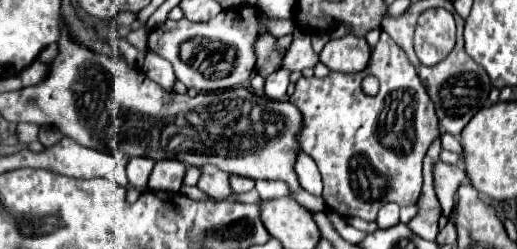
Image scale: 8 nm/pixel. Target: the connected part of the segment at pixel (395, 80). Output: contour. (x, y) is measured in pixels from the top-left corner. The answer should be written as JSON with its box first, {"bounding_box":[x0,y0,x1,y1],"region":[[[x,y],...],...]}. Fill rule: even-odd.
{"bounding_box":[289,32,441,222],"region":[[[381,32],[379,44],[371,50],[371,62],[367,70],[361,70],[357,74],[331,72],[327,78],[301,78],[295,84],[295,92],[289,102],[295,104],[305,118],[299,144],[301,150],[315,160],[323,176],[323,200],[333,212],[343,218],[357,216],[373,222],[385,202],[397,202],[399,206],[417,204],[423,186],[421,164],[433,140],[441,138],[441,130],[437,126],[433,102],[417,78],[415,68],[385,32]],[[367,76],[375,76],[381,84],[375,96],[367,96],[361,88],[361,82]]]}

